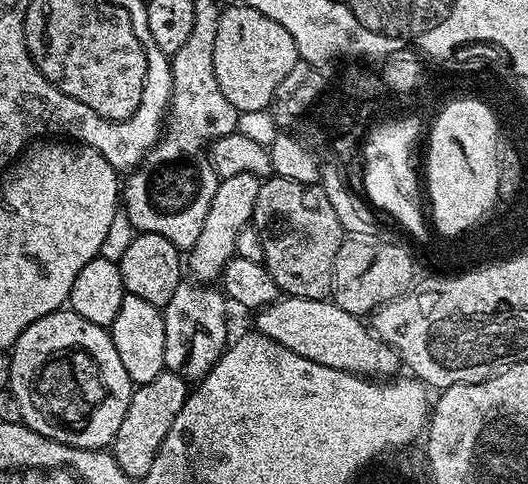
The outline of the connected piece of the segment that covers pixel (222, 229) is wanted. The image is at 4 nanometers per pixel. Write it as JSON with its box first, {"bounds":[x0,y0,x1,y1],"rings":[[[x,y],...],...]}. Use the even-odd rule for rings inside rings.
{"bounds":[186,173,261,285],"rings":[[[234,173],[234,177],[226,177],[217,182],[214,201],[210,201],[206,221],[202,221],[198,241],[194,241],[186,255],[186,267],[192,270],[193,280],[205,285],[219,280],[224,266],[236,255],[238,233],[242,233],[242,229],[252,222],[254,201],[258,201],[260,184],[261,180],[250,173]]]}

